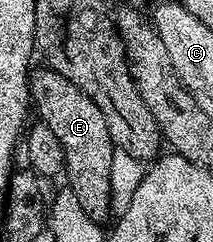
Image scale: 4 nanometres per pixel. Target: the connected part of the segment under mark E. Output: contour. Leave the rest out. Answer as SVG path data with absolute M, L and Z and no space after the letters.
M46 67L36 68L29 77L29 101L39 112L38 120L57 135L57 143L63 148L66 184L77 195L78 202L85 207L95 221L105 222L111 213L111 172L113 171L113 155L116 147L111 141L109 127L105 127L105 115L85 95L81 87L77 87L65 75L57 75L57 71Z

